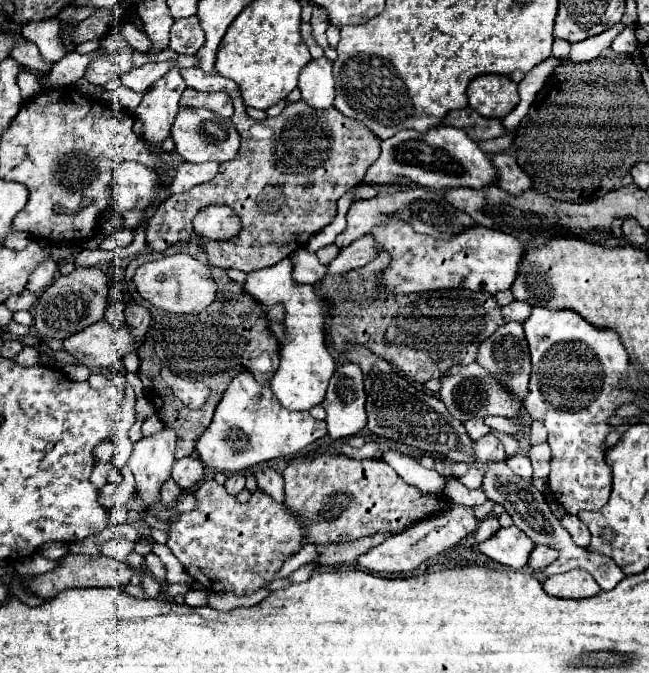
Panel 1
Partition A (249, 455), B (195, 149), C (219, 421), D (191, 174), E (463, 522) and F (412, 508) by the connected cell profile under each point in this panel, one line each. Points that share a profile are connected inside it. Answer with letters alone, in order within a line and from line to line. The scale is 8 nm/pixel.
A C
B
D
E
F

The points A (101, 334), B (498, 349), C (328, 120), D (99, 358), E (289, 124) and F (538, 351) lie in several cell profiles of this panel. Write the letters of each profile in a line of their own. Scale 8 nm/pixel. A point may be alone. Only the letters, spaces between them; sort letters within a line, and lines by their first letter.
A D
B
C E
F

